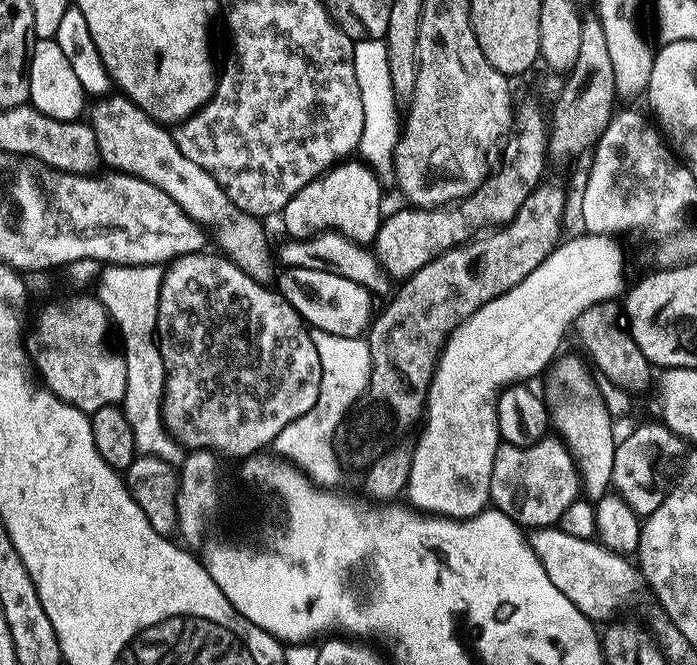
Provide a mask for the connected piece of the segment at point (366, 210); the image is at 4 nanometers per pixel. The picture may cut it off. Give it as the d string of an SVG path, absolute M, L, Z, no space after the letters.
M352 158L328 169L317 180L311 180L290 202L286 202L282 213L284 228L292 238L311 238L322 232L339 232L355 244L371 245L380 228L380 192L382 185L367 164Z

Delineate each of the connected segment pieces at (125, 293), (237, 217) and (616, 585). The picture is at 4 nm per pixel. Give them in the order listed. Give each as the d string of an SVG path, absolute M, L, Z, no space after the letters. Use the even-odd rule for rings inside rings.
M107 265L100 273L96 296L122 338L121 349L126 362L126 394L122 411L134 433L137 455L162 458L178 468L184 463L186 450L179 441L168 435L163 424L165 368L155 338L162 280L161 265Z
M111 93L97 99L94 104L88 112L88 123L94 130L101 163L116 168L112 170L123 175L140 177L168 194L196 224L209 231L216 230L217 247L223 255L248 277L269 285L275 279L276 271L263 221L237 207L208 171L182 154L171 131L123 93Z
M549 526L533 531L530 543L546 574L550 574L550 582L593 622L612 618L607 616L622 611L639 594L640 584L642 588L639 567L629 557L616 555L595 539L575 538L558 526Z

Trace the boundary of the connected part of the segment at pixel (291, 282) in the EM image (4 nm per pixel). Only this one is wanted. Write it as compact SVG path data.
M292 266L286 271L288 272L279 275L278 283L280 282L280 285L278 285L278 291L280 295L286 298L286 302L290 302L290 306L294 306L294 310L304 319L305 324L311 326L317 333L319 333L318 331L325 332L325 337L328 338L334 336L360 338L367 333L374 319L374 307L372 308L374 296L364 285L358 282L350 282L350 278L342 278L338 274L326 270Z

